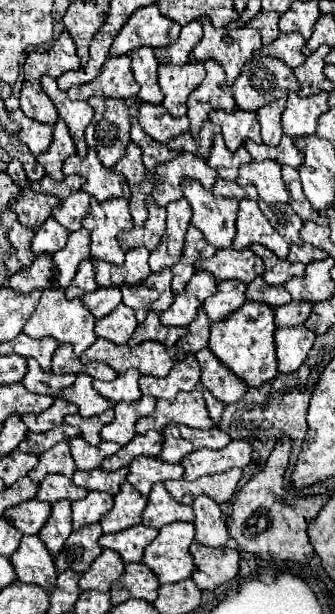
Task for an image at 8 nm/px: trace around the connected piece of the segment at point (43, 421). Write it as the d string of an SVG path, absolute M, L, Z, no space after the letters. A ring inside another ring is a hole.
M56 397L54 399L54 405L48 411L44 411L40 415L36 415L36 413L22 415L22 421L26 423L26 427L30 431L44 433L44 431L50 431L50 429L62 425L64 423L64 417L66 415L74 415L74 413L78 413L78 407L74 403L66 401L64 397Z

